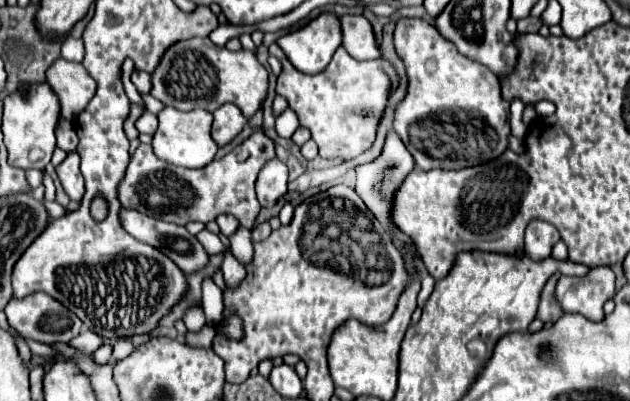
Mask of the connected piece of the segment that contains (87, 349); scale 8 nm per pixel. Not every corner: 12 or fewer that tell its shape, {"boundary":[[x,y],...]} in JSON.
{"boundary":[[82,329],[68,345],[92,355],[100,347],[100,337]]}

